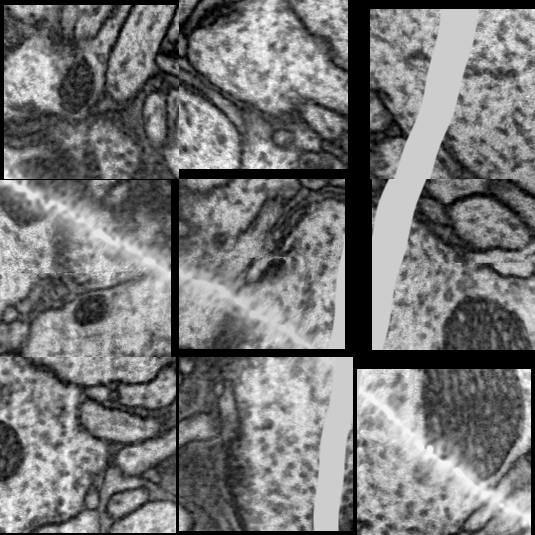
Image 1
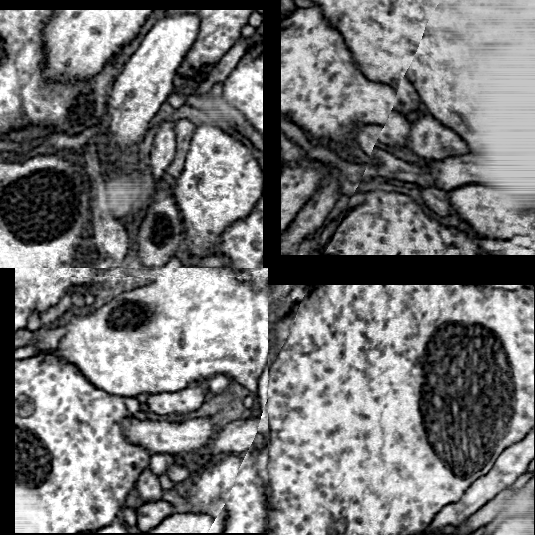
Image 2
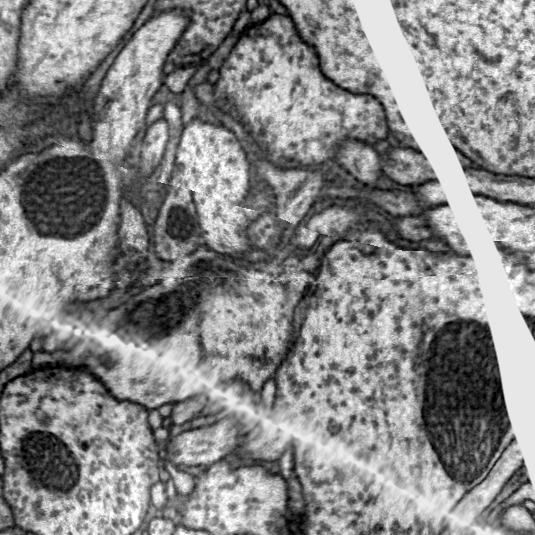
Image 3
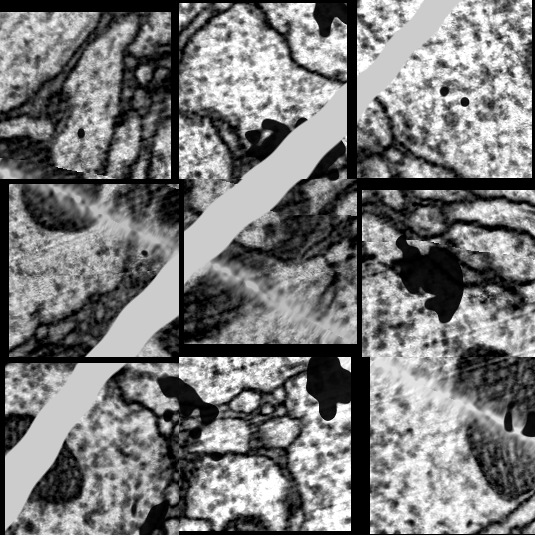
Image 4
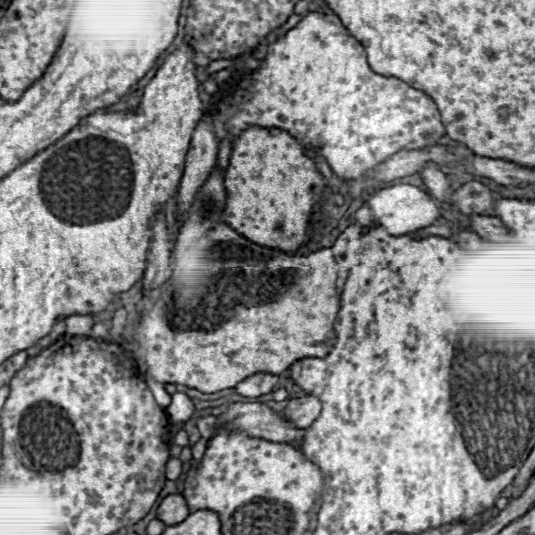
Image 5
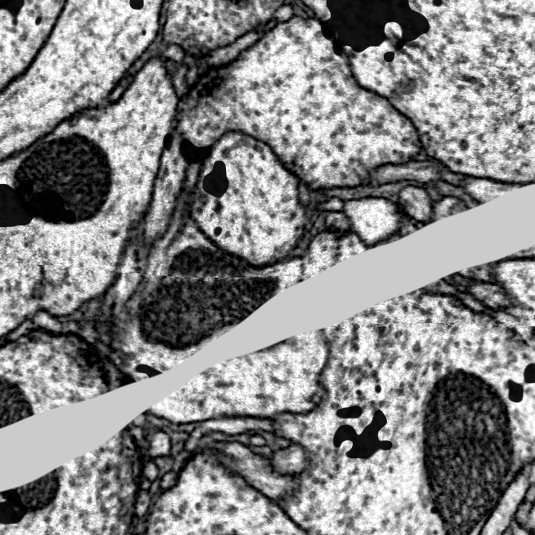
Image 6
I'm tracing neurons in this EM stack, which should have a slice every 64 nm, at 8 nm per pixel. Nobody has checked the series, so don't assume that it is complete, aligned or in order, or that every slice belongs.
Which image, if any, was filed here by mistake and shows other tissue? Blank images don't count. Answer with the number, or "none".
none

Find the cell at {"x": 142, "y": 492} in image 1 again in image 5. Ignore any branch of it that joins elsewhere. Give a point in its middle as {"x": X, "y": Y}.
{"x": 173, "y": 509}

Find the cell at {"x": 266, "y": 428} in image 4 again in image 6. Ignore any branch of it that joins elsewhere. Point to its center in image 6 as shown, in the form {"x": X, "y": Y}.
{"x": 290, "y": 461}

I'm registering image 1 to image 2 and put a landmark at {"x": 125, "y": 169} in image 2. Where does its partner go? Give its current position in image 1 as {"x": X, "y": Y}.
{"x": 119, "y": 150}

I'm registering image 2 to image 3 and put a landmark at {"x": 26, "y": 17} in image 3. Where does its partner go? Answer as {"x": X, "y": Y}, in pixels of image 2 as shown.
{"x": 39, "y": 25}

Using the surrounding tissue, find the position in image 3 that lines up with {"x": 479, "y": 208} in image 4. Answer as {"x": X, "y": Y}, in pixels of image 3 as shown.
{"x": 493, "y": 181}

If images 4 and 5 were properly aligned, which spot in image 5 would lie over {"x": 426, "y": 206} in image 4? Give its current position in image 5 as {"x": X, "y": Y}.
{"x": 466, "y": 184}

